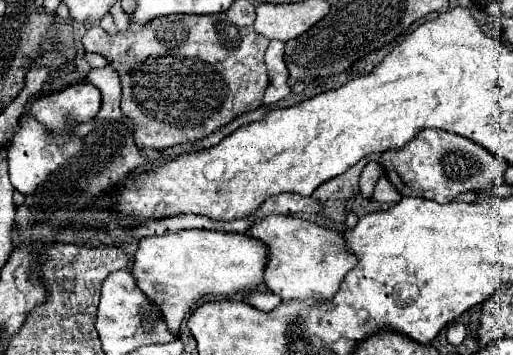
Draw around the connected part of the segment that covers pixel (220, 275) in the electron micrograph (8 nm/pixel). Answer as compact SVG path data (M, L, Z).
M184 229L162 237L144 237L138 243L132 273L140 289L160 305L168 327L180 333L184 317L208 299L238 297L258 291L264 283L270 249L248 233L220 233L204 229Z

